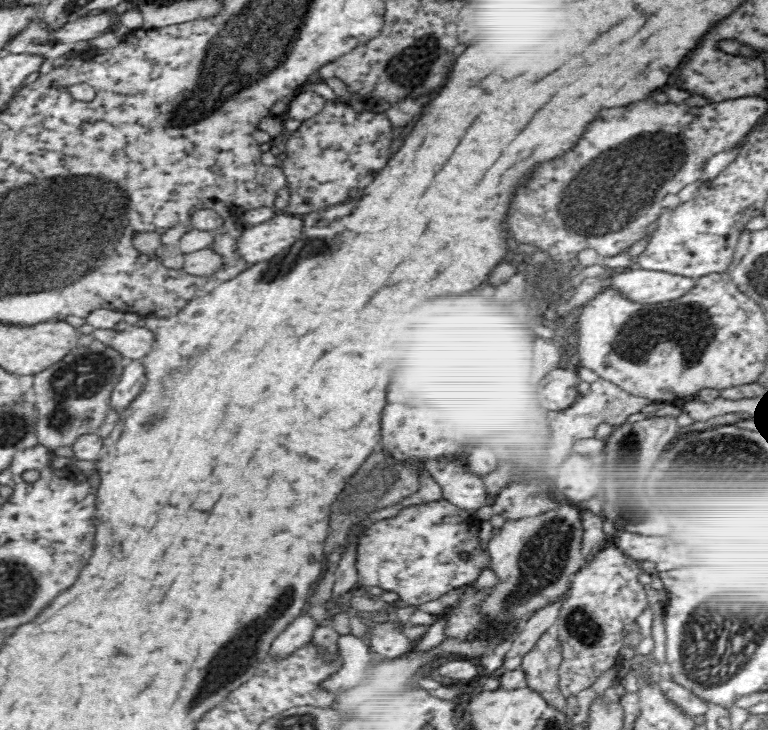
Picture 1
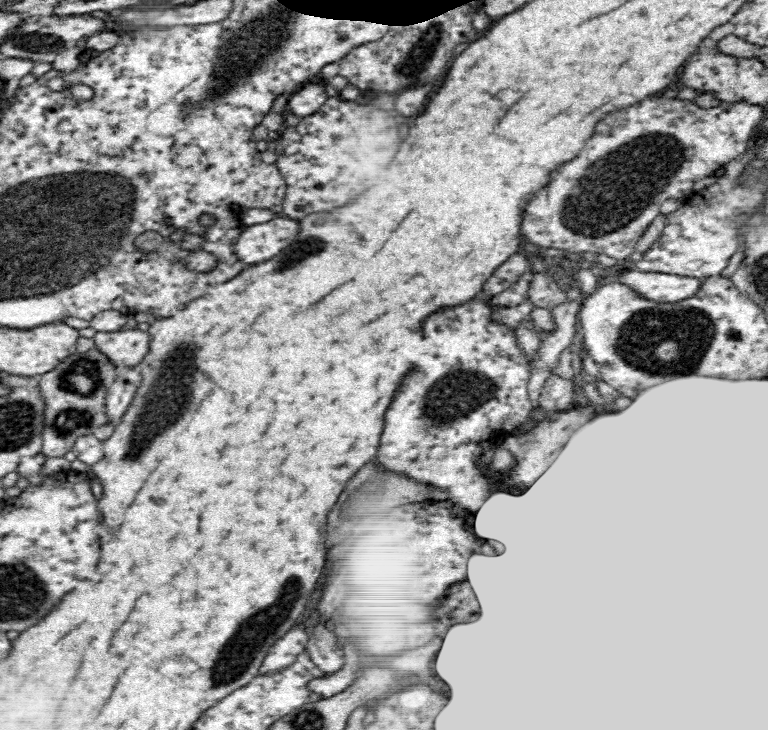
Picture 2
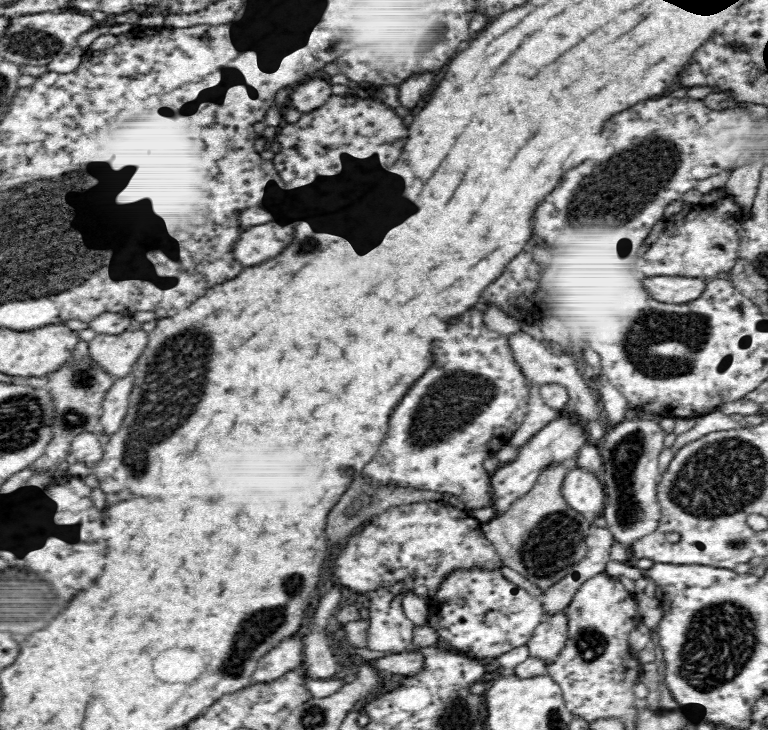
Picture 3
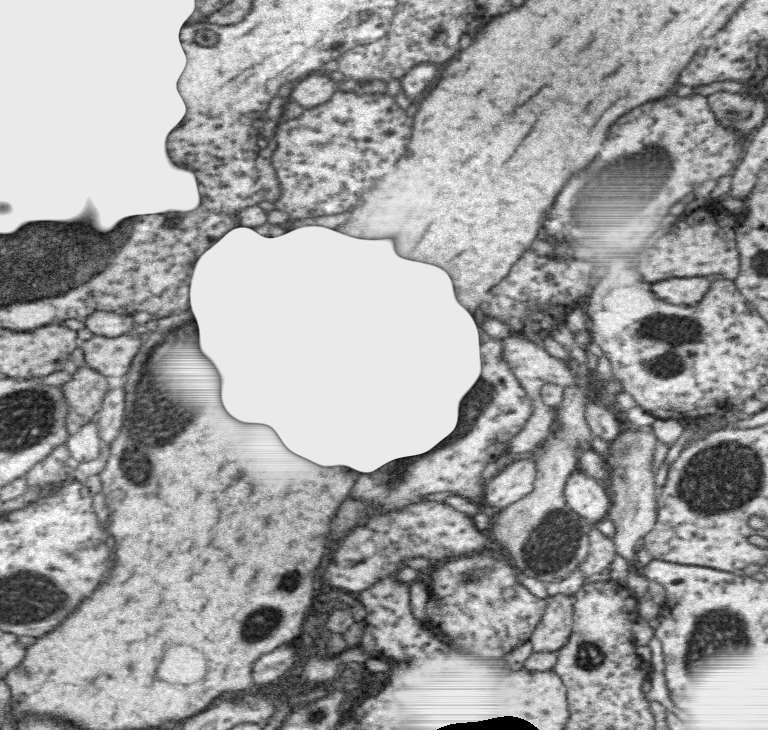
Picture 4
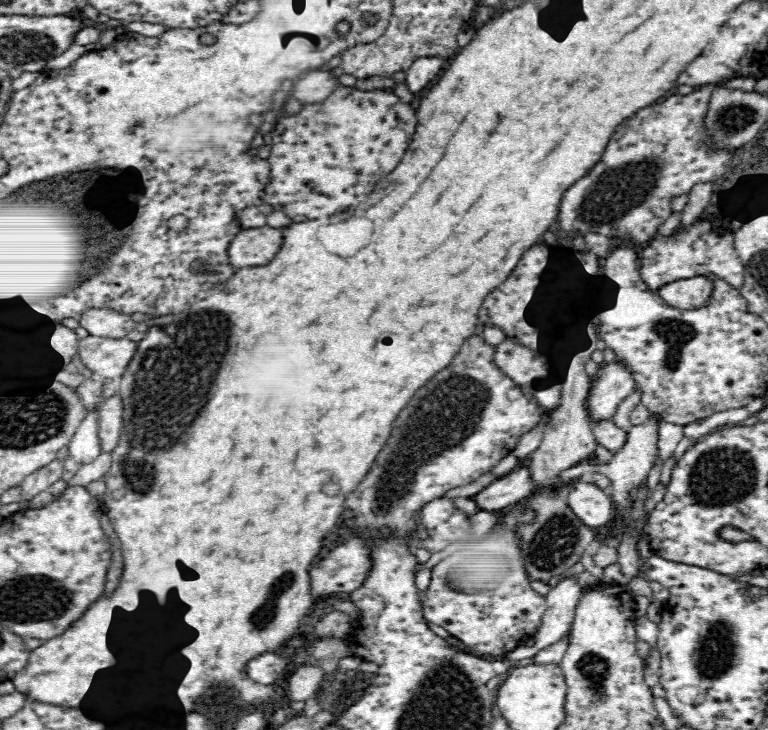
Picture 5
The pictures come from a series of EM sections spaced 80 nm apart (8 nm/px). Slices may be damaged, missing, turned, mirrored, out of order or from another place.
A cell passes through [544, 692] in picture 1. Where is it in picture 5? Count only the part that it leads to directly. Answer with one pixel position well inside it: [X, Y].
[563, 598]

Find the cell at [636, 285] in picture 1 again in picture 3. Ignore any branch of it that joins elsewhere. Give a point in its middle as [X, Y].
[671, 290]

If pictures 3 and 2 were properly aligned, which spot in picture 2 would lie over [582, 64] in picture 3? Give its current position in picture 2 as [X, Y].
[582, 64]

